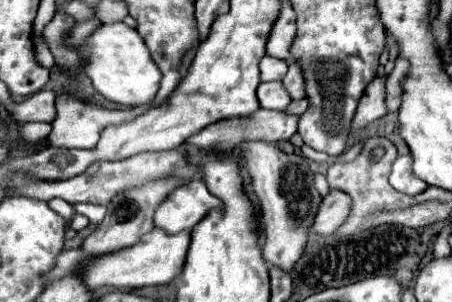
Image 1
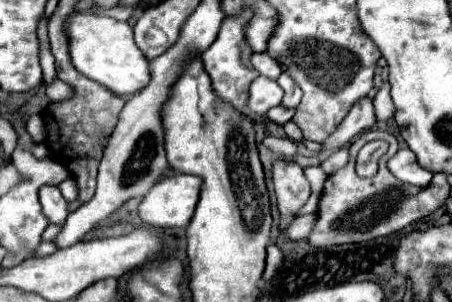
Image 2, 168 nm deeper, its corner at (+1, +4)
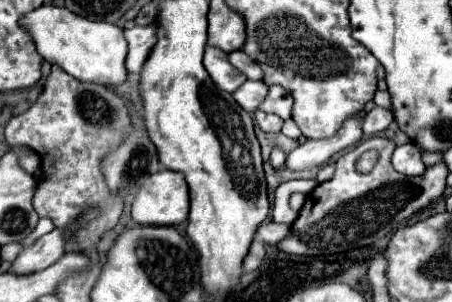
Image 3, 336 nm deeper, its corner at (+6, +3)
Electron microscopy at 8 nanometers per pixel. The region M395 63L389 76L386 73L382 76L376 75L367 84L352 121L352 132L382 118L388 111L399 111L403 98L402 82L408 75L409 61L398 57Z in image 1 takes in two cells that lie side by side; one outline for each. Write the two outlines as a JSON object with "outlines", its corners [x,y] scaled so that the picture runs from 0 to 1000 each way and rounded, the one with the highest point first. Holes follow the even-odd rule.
{"outlines":[[[[881,189],[874,209],[872,232],[854,272],[854,351],[861,371],[883,368],[892,325],[889,272],[894,272],[905,232],[905,202],[896,192]]],[[[850,242],[845,252],[834,252],[812,278],[810,295],[788,361],[788,381],[779,401],[777,434],[805,424],[812,411],[845,391],[858,371],[854,351],[854,272],[858,248]]]]}

